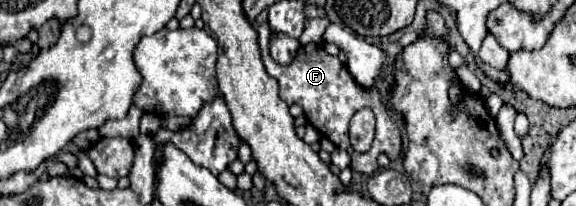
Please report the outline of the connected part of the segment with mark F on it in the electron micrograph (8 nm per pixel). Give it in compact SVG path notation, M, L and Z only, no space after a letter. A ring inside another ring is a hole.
M268 22L258 24L254 23L254 28L258 29L260 33L260 51L262 51L262 59L264 59L264 65L266 65L266 71L278 79L280 83L280 99L286 101L288 105L292 103L298 103L302 109L304 109L304 115L308 119L308 123L312 127L316 127L324 137L328 137L336 147L340 149L346 149L346 133L348 133L348 125L350 125L350 119L352 115L362 109L362 107L370 107L374 111L374 117L376 117L376 137L372 141L372 147L370 151L366 153L358 153L358 151L352 151L350 157L352 157L352 169L358 171L358 173L366 173L366 175L372 175L378 171L378 163L376 163L376 157L378 153L386 153L390 159L396 159L400 157L400 131L396 127L396 123L392 121L390 113L388 113L388 107L386 103L382 101L382 95L376 91L376 89L364 89L360 87L352 75L348 73L346 65L340 63L338 57L332 57L328 55L322 45L316 45L316 43L310 43L310 45L304 45L298 49L298 55L294 57L294 61L286 67L282 65L276 65L274 59L272 59L269 52L269 40L270 40L270 27Z

